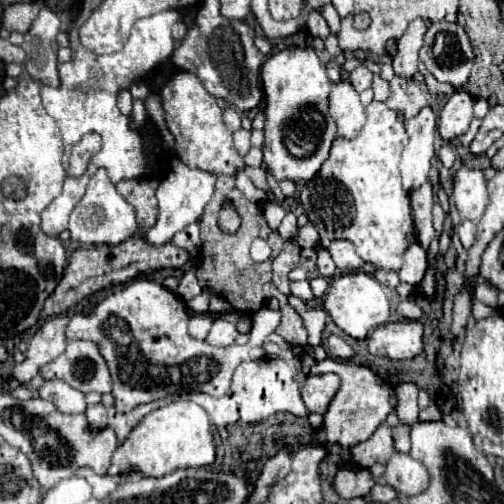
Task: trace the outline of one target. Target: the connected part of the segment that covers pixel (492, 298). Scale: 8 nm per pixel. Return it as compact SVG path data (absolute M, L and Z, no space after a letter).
M484 283L476 285L476 289L474 289L474 299L482 301L482 303L486 303L486 305L490 305L490 307L498 307L496 293L494 293L488 285L484 285Z

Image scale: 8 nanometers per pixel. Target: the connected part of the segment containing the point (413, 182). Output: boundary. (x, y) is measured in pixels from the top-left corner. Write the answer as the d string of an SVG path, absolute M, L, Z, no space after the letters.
M422 107L420 113L406 121L406 131L410 141L402 153L400 173L406 191L416 191L428 179L430 161L434 157L434 135L436 135L436 115L430 107Z

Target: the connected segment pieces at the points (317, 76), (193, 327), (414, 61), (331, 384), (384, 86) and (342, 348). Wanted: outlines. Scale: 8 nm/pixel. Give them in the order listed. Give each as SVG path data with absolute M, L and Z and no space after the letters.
M288 47L266 59L262 65L264 107L264 161L276 181L310 181L330 153L336 125L328 113L330 79L326 65L314 49Z
M192 317L188 323L188 333L194 339L206 339L210 327L212 327L212 321L208 317Z
M414 19L408 25L406 33L398 39L398 51L392 57L392 67L394 67L396 75L400 75L400 77L414 77L414 73L418 71L418 63L420 63L418 51L422 47L426 29L430 25L432 23L426 21L426 19Z
M334 373L310 375L302 387L302 399L310 413L326 413L334 393L338 391L340 377Z
M374 73L372 89L374 89L374 99L376 99L376 101L386 101L388 95L390 95L390 85L388 85L388 81L384 81L378 73Z
M338 335L328 337L328 351L332 357L340 357L340 359L350 359L354 353L352 347L344 339L340 339Z

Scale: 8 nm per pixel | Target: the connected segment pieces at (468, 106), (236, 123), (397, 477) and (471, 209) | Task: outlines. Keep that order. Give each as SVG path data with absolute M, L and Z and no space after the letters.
M462 89L448 99L448 103L442 109L440 127L438 127L444 139L452 141L468 131L468 125L472 121L472 105L474 105L472 95Z
M226 107L224 109L224 123L230 131L238 131L240 129L240 113L234 107Z
M394 453L386 465L386 483L400 495L418 495L428 487L426 467L406 453Z
M460 167L454 175L454 191L452 201L462 219L478 221L488 203L488 189L482 169L476 167Z

